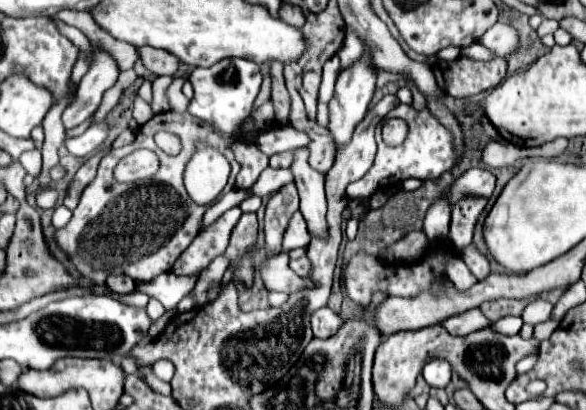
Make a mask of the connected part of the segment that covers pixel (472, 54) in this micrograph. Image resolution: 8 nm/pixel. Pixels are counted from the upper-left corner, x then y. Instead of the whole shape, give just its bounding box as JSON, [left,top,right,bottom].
[462,42,486,60]

